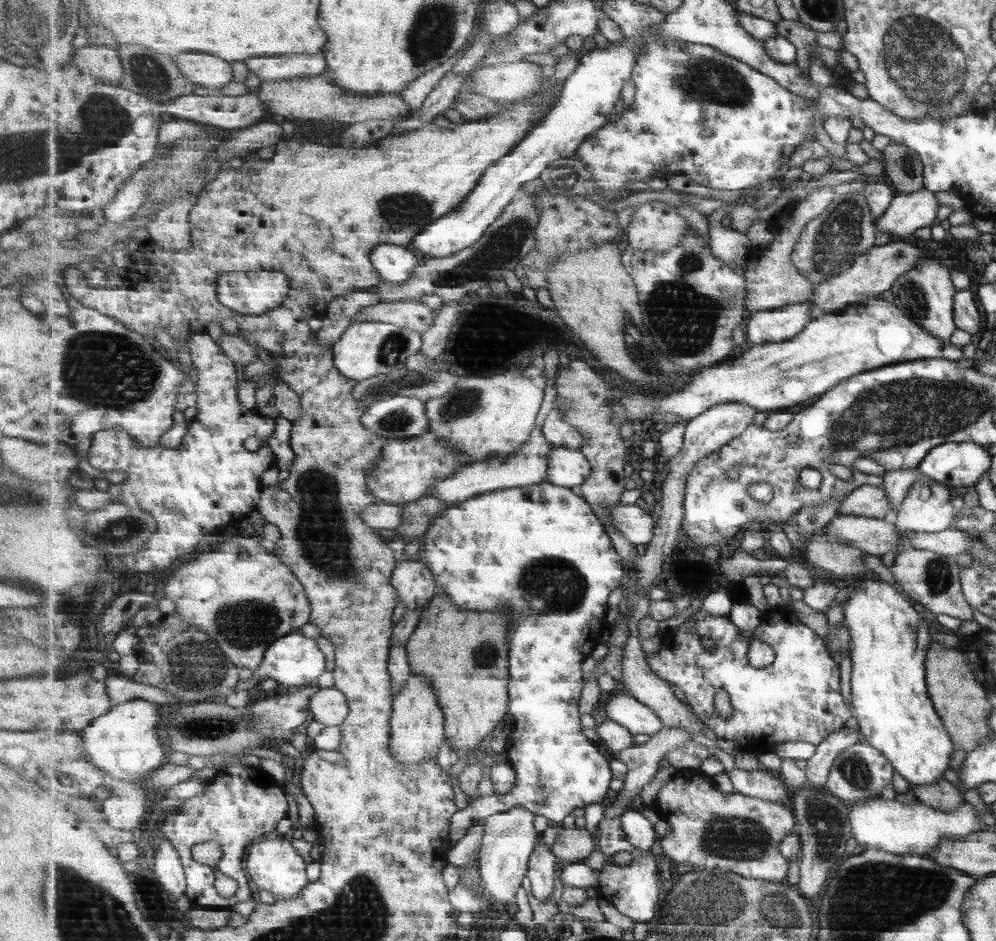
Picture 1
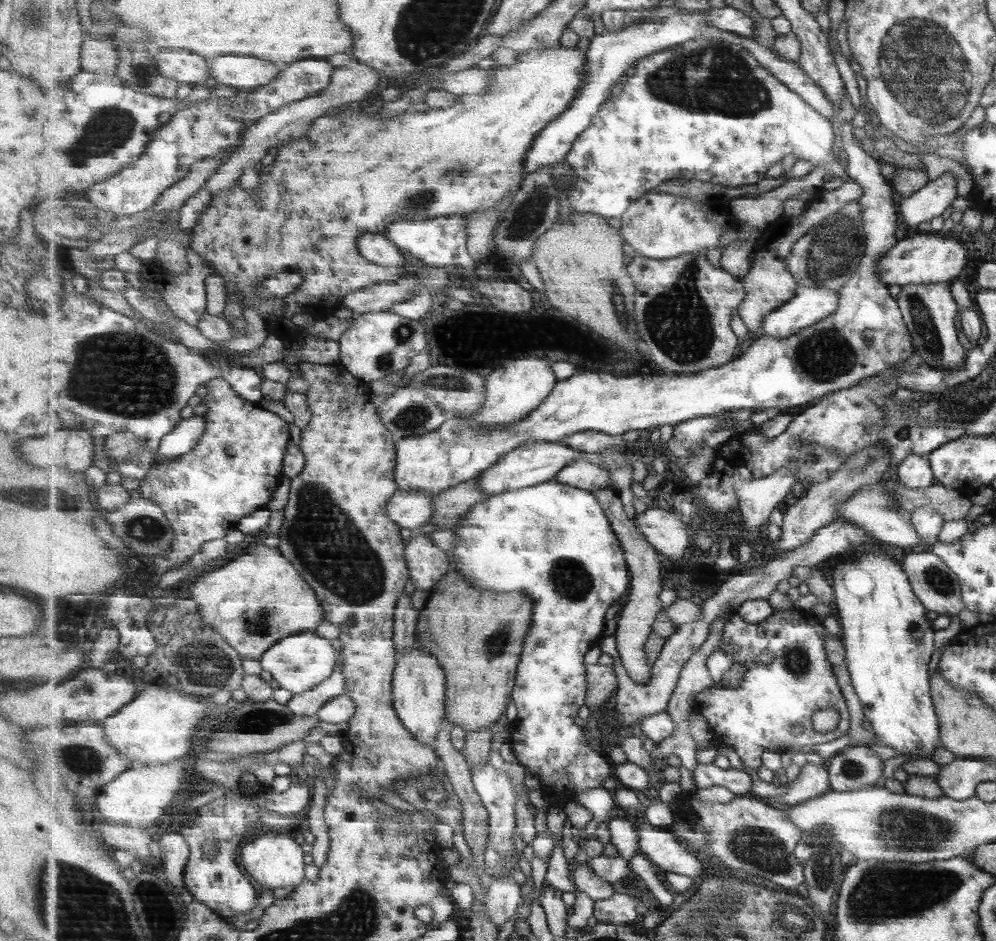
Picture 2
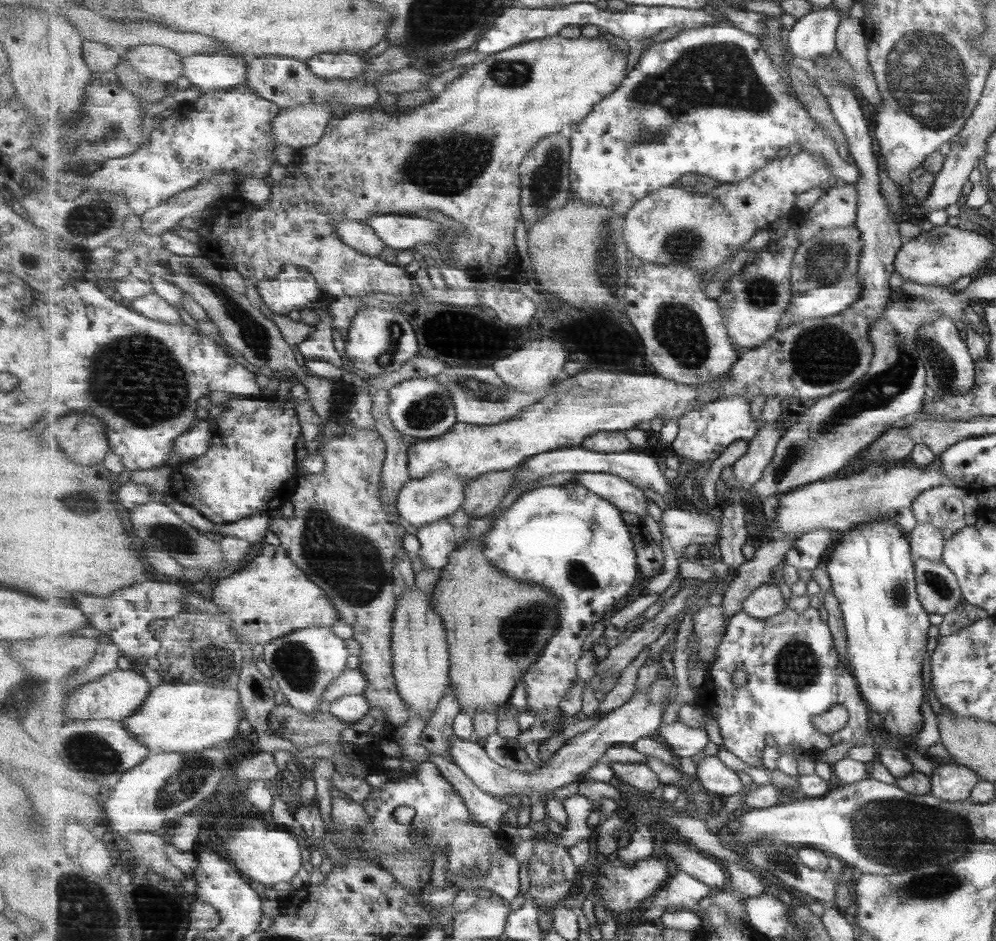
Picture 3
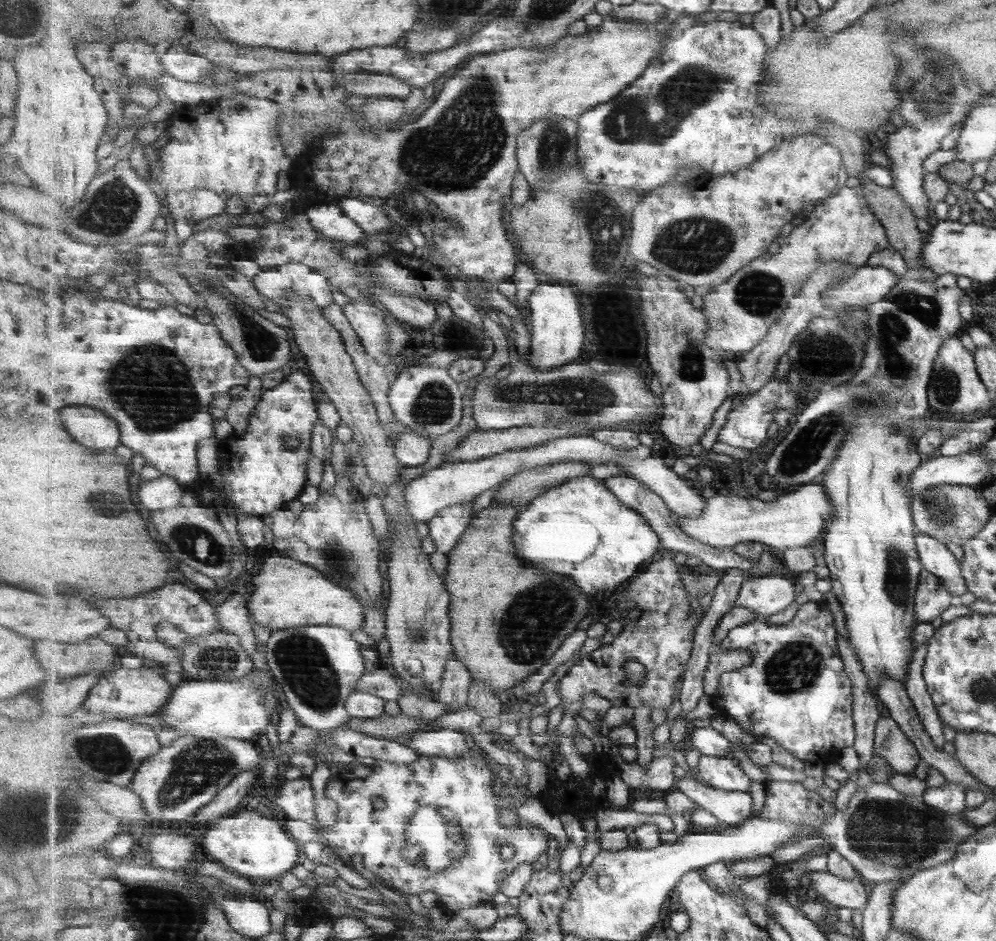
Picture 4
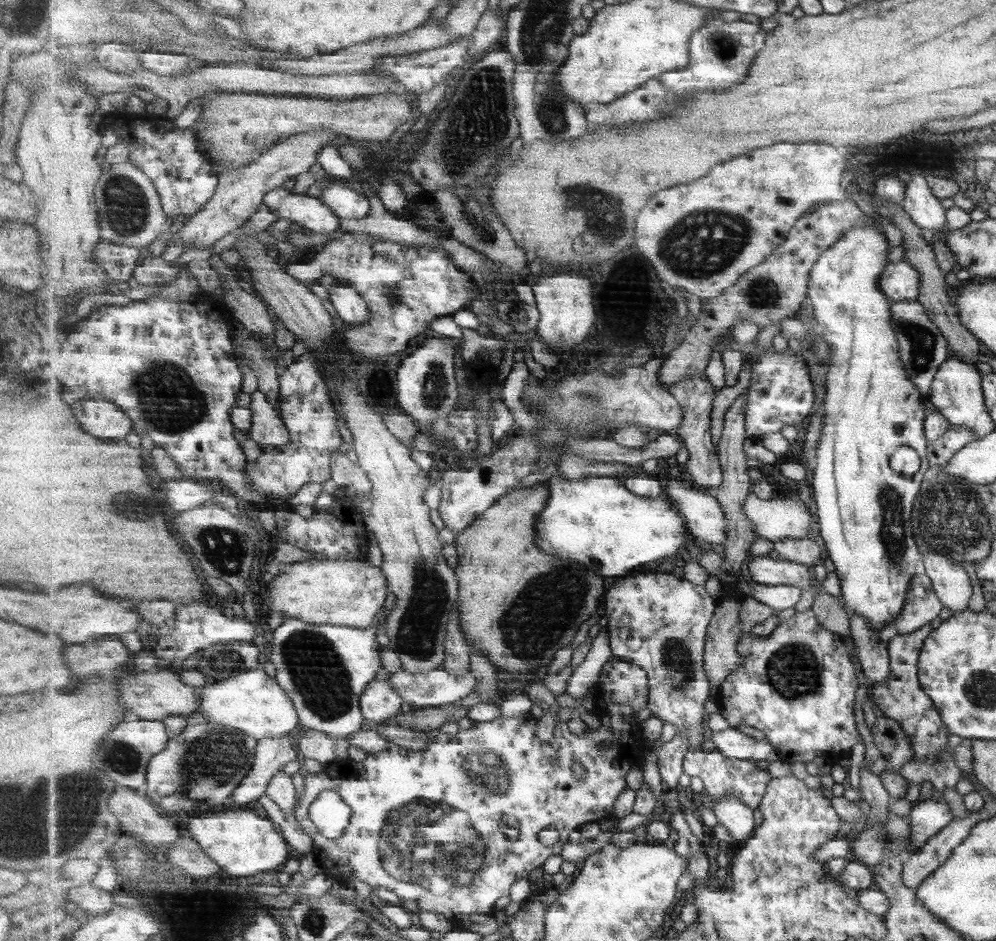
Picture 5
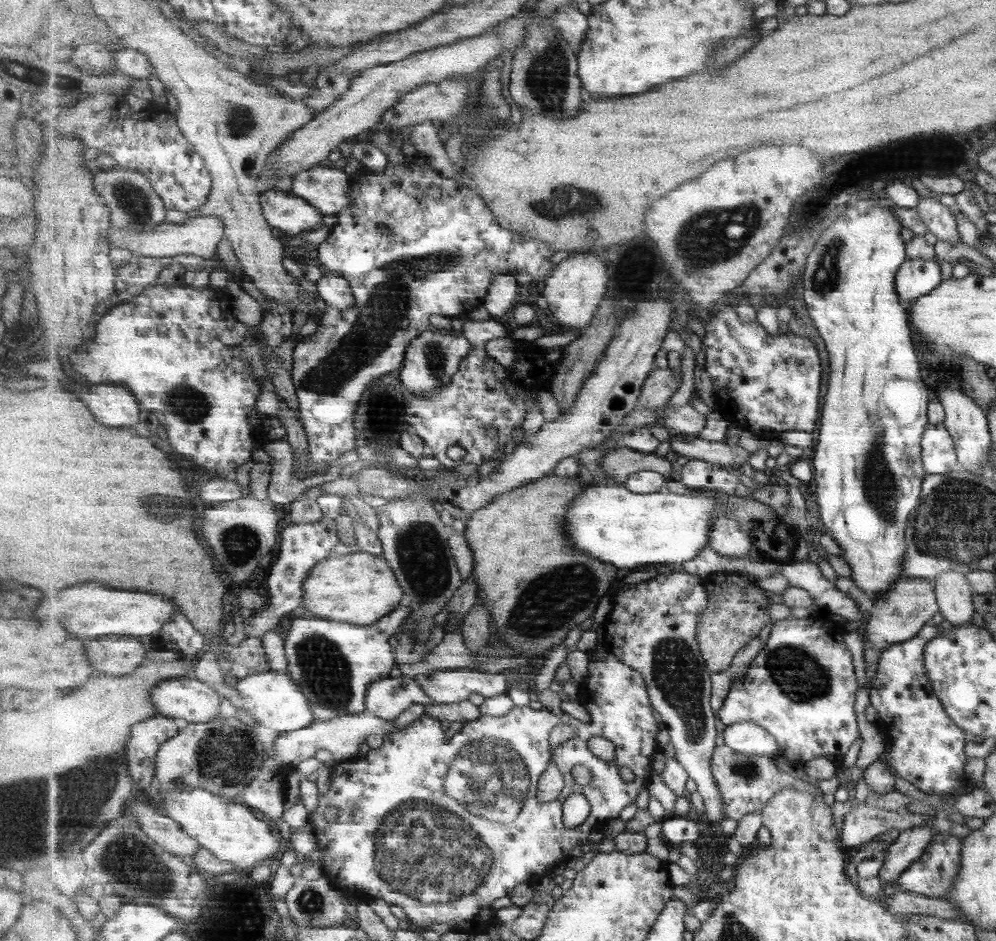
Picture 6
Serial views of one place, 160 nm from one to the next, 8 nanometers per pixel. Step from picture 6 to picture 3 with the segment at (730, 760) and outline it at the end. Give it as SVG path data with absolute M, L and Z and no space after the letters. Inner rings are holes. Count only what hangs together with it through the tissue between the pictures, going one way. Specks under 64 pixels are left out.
M707 756L696 765L696 774L702 786L708 792L733 796L742 794L746 788L733 768L728 766L717 756Z

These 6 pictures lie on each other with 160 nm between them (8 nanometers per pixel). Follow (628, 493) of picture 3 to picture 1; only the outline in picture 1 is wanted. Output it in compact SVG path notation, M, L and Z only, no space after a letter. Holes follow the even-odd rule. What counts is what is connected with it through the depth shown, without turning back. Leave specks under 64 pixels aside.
M554 446L548 456L548 471L543 483L578 490L592 468L589 459L579 449Z

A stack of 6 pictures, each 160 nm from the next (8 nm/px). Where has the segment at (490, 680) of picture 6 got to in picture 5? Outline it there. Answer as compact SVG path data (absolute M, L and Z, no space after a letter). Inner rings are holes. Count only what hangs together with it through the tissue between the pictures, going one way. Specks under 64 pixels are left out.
M444 668L413 674L401 669L390 673L388 683L401 695L405 704L414 709L440 707L464 699L474 692L475 675L449 674Z

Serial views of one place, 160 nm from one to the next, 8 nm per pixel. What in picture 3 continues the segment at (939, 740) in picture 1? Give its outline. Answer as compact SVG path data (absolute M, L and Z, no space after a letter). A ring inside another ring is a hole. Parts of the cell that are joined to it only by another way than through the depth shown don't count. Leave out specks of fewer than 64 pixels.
M889 519L865 523L861 527L839 534L827 567L831 578L831 590L837 595L844 612L845 628L849 642L849 670L855 679L861 698L872 712L881 716L883 730L897 736L915 736L923 726L921 704L923 704L923 680L921 662L923 648L927 642L927 610L919 602L917 584L914 582L915 568L910 545L903 539L897 525Z

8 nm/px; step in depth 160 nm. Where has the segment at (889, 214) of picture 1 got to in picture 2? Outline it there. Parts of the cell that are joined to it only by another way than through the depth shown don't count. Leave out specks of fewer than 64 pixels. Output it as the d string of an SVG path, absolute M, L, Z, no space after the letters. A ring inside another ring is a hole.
M949 171L929 181L924 187L899 202L899 216L907 226L929 222L937 216L946 216L950 202L954 200L955 181Z

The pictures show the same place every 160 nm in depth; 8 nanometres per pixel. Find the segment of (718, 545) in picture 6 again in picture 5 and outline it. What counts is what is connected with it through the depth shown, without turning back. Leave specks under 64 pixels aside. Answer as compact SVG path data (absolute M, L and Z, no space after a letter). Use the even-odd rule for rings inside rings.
M679 480L667 482L667 496L687 519L687 529L699 542L727 542L727 520L721 504L713 496L687 488Z

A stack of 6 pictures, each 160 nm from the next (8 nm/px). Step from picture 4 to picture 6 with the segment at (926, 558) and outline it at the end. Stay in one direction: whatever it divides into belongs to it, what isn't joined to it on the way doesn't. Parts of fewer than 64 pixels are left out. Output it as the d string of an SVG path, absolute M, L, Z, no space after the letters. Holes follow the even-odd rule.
M947 570L933 578L934 597L937 599L938 611L953 627L971 624L972 605L971 587L964 574Z

